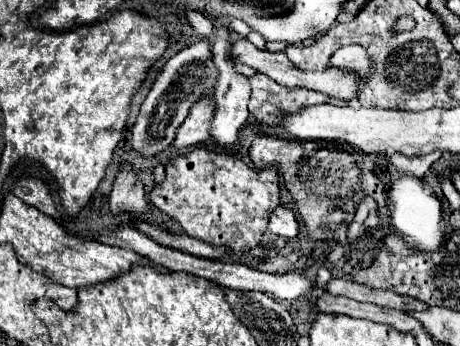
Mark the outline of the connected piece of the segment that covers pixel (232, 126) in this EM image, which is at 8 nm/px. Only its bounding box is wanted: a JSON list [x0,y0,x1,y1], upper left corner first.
[210,26,248,148]

